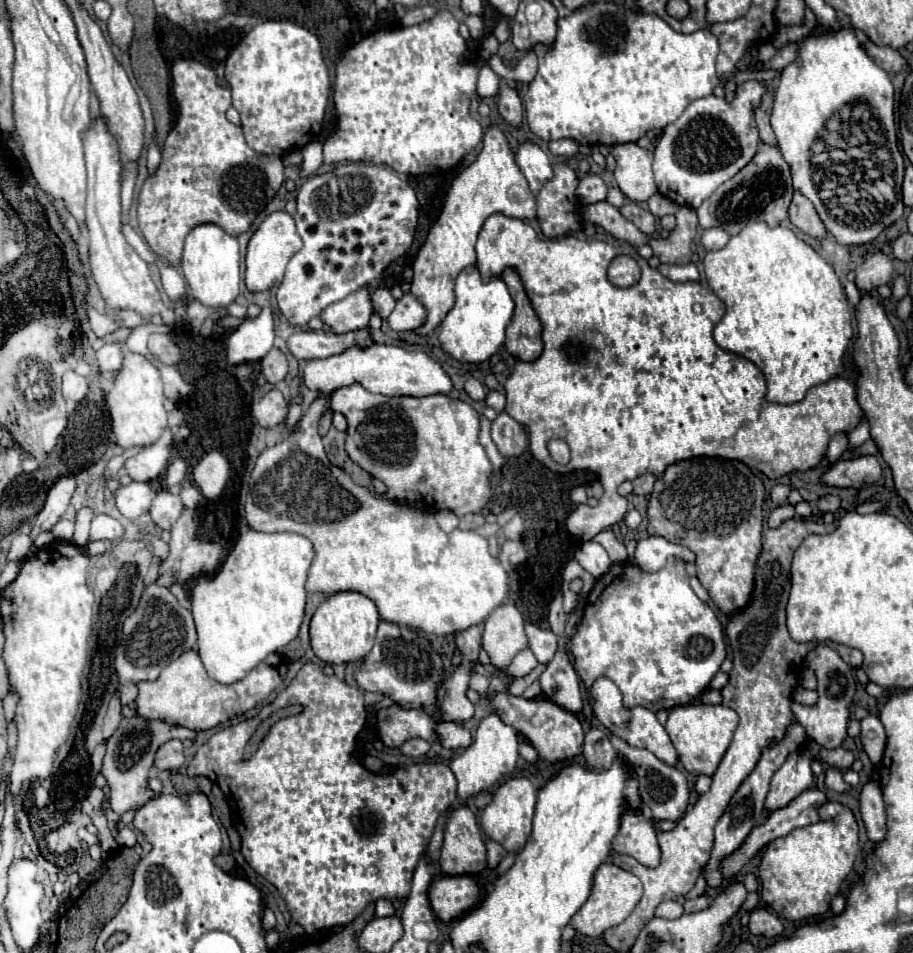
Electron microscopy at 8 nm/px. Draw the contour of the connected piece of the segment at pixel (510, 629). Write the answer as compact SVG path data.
M513 603L501 605L487 617L483 625L483 649L487 651L493 667L507 669L513 657L527 647L525 623Z

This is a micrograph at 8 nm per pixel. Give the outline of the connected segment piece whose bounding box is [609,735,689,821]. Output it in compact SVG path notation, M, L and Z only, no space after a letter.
M609 735L609 741L613 743L613 747L625 755L633 765L637 765L637 775L639 775L639 791L641 791L641 799L643 803L651 809L653 817L657 821L679 821L685 813L685 807L687 807L687 799L689 799L689 789L687 789L687 779L685 775L677 769L677 767L671 767L663 761L659 761L653 753L649 753L647 749L637 749L637 747L631 747L627 745L623 739L615 737L615 735Z

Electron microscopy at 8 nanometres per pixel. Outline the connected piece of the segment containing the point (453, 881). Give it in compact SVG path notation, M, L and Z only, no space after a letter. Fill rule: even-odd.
M437 875L429 885L428 897L436 918L449 923L475 907L481 889L473 875Z

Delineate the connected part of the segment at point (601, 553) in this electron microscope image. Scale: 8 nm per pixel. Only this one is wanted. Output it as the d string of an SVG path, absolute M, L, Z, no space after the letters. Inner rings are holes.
M585 541L577 551L575 551L575 559L581 563L583 569L587 569L591 575L603 575L607 573L607 569L611 567L611 559L607 555L607 551L603 549L603 545L595 543L595 541Z

